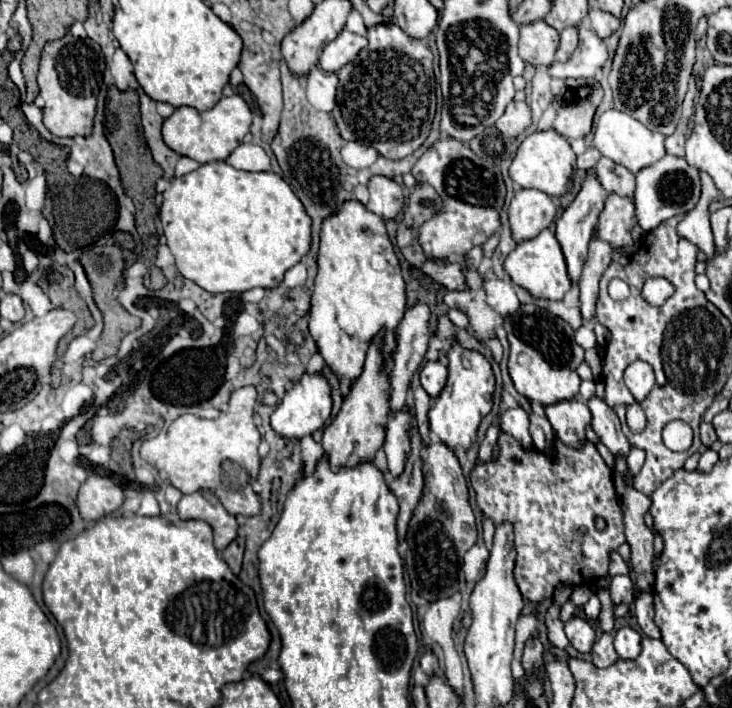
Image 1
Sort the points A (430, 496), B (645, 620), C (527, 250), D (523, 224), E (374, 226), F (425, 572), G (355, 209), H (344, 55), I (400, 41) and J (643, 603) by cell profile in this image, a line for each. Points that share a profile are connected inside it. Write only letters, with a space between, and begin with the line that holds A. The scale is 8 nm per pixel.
A F
B J
C
D
E G
H
I

